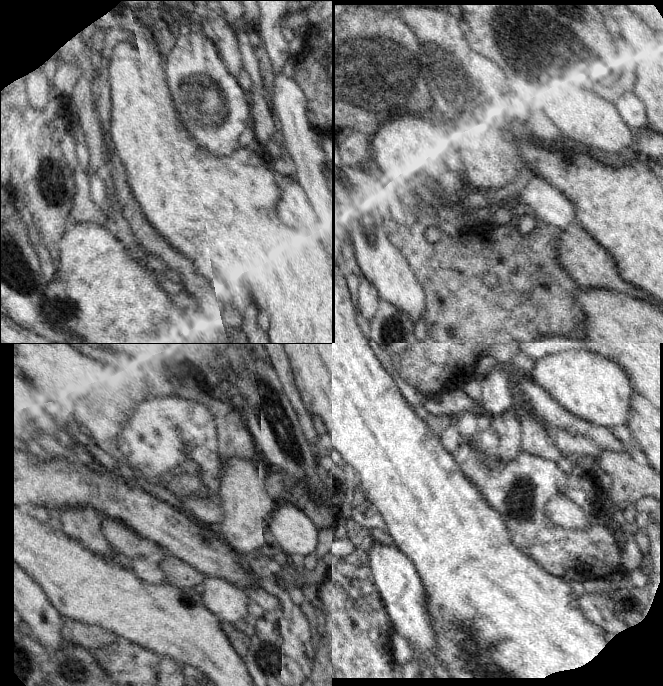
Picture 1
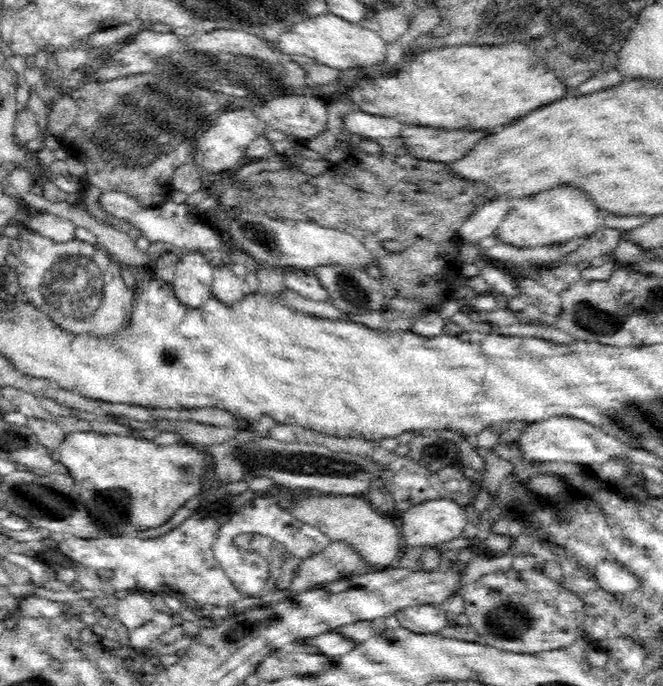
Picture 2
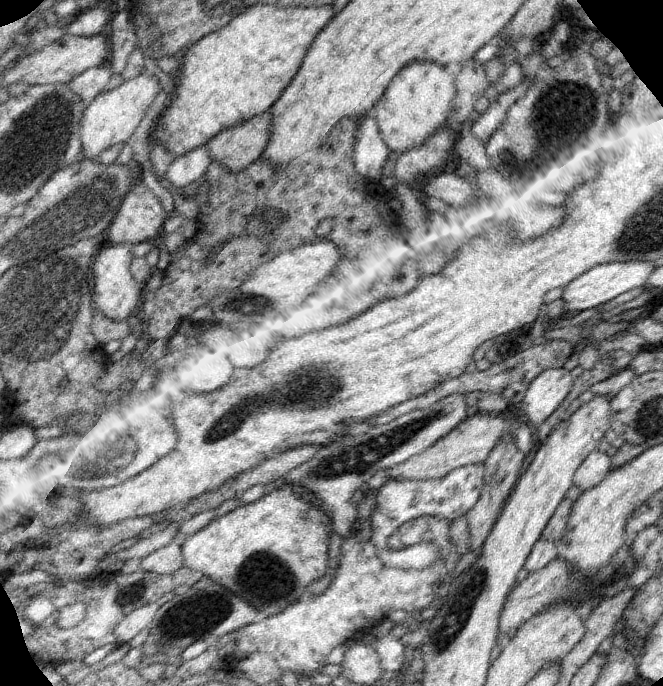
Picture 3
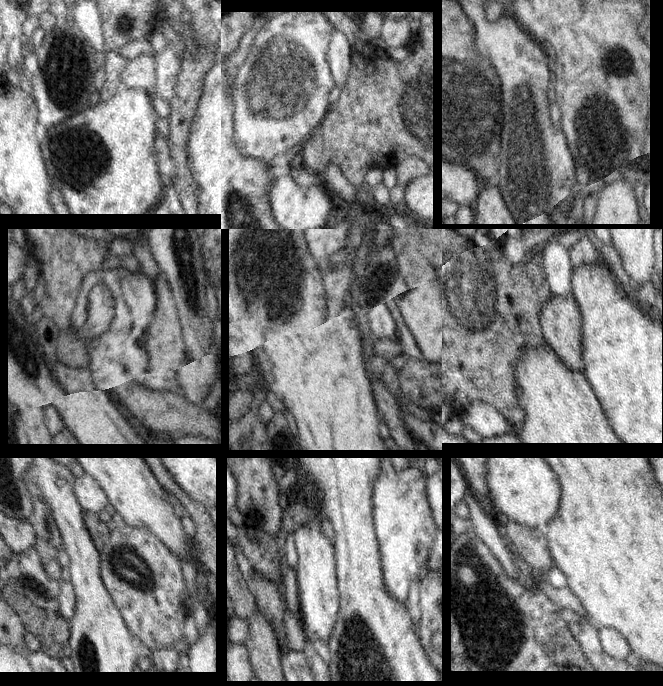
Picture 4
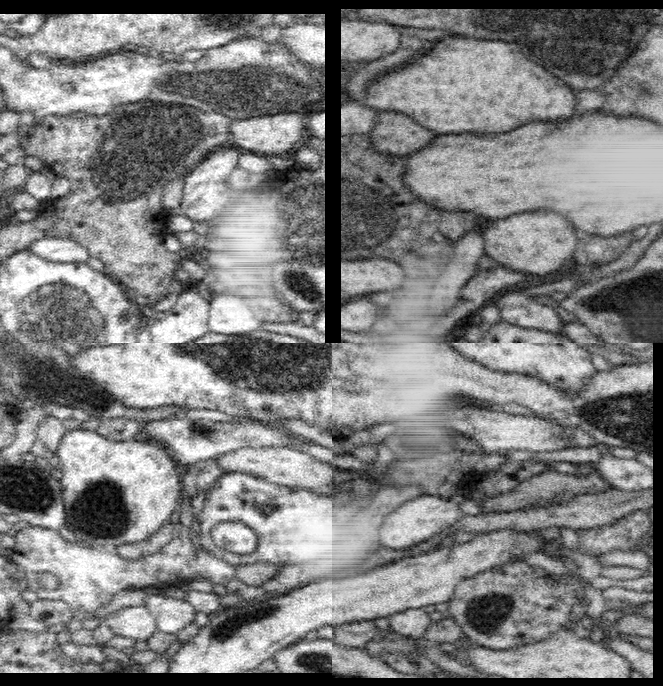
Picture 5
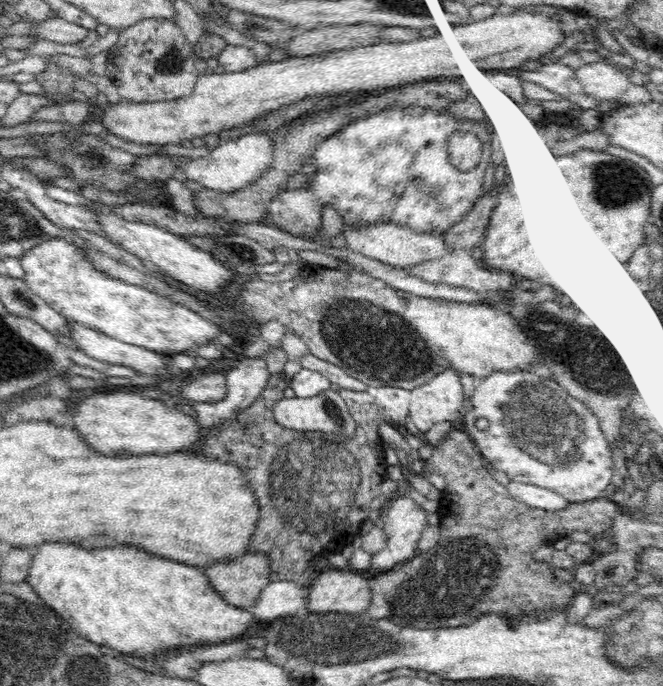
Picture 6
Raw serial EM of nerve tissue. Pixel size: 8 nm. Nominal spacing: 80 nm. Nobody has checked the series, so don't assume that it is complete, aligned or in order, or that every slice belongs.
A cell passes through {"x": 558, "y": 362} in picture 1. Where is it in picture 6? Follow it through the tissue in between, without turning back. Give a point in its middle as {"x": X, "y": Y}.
{"x": 130, "y": 423}

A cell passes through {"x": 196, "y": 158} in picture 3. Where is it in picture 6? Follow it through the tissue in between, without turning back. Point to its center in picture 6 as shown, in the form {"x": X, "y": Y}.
{"x": 275, "y": 600}

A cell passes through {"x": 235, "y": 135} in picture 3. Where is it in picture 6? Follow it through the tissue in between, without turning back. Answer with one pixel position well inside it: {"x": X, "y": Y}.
{"x": 244, "y": 580}

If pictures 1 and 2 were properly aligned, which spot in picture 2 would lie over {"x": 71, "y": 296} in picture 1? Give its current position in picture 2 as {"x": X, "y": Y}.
{"x": 110, "y": 485}

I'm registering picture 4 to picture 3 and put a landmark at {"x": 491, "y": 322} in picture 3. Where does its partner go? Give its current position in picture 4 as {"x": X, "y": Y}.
{"x": 317, "y": 443}

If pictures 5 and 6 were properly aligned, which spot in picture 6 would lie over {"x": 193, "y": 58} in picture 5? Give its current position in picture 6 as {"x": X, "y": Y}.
{"x": 389, "y": 672}

